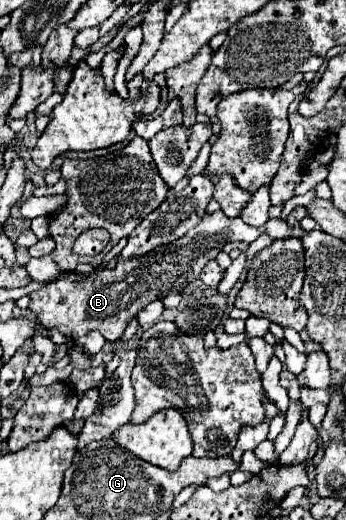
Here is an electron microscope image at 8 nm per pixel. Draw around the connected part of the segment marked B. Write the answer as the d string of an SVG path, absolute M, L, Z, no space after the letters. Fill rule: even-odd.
M217 210L217 226L209 224L213 216L207 214L205 228L195 226L189 230L183 238L177 242L171 242L167 246L161 246L137 260L119 260L115 268L103 268L89 276L77 274L77 272L63 272L59 278L47 282L41 290L31 292L31 304L29 308L39 316L41 324L45 328L59 330L67 340L77 340L79 336L85 336L91 330L101 332L107 340L115 342L121 338L125 326L137 312L147 306L151 300L165 298L171 290L179 286L187 286L195 278L199 278L199 272L203 266L199 262L207 262L209 258L215 258L215 244L219 242L253 242L261 234L269 234L273 240L277 238L289 238L289 236L305 236L305 230L297 222L295 226L289 226L285 220L267 220L263 226L249 226L239 216L227 218L221 210ZM207 236L207 242L197 242L197 238Z

